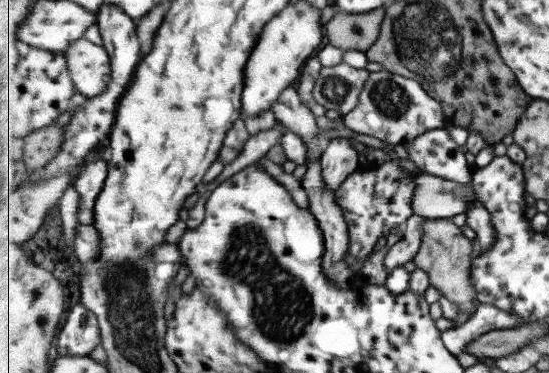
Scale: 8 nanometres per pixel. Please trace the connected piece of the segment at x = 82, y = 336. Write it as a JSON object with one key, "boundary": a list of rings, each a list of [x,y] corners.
{"boundary":[[[76,305],[68,313],[62,334],[58,335],[57,357],[84,357],[102,344],[98,317],[83,305]]]}

